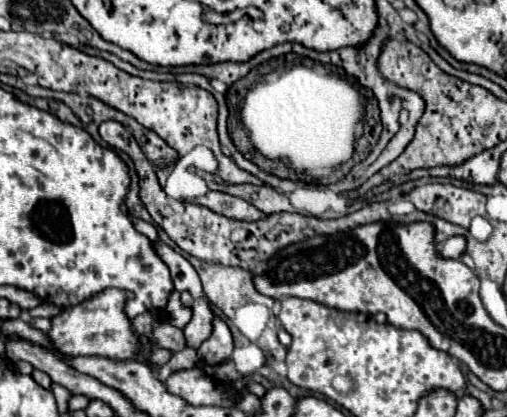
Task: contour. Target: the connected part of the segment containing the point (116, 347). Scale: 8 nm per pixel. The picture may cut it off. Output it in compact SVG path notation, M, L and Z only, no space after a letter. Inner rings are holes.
M104 291L76 307L66 307L62 315L52 319L50 339L58 343L66 355L114 355L114 359L134 359L140 349L138 337L132 333L130 319L126 319L124 301L132 297L128 291Z

